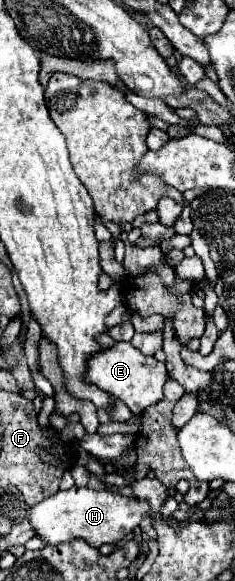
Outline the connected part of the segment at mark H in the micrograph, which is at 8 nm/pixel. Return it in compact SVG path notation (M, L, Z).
M70 488L60 490L54 496L42 500L36 504L30 514L30 524L36 530L36 536L46 540L50 546L68 542L74 538L84 538L90 546L102 546L102 544L118 544L126 534L130 534L142 518L152 520L152 510L148 502L136 498L136 496L122 496L112 494L106 490L90 490L90 488Z

